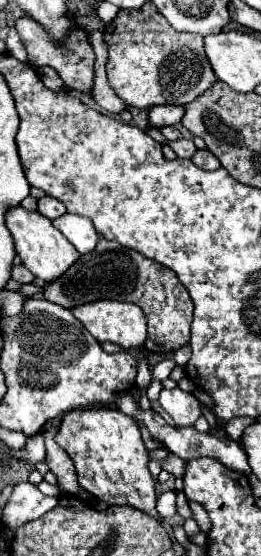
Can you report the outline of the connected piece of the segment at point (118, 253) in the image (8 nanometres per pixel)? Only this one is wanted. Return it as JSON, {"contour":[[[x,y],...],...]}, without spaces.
{"contour":[[[101,239],[97,247],[81,255],[73,267],[61,279],[45,285],[45,299],[61,305],[61,307],[75,307],[81,303],[97,301],[97,299],[121,299],[137,303],[147,315],[147,341],[145,349],[151,353],[161,351],[177,351],[179,347],[189,343],[189,325],[193,321],[193,301],[177,279],[177,275],[143,257],[133,249],[125,249],[115,241]]]}

